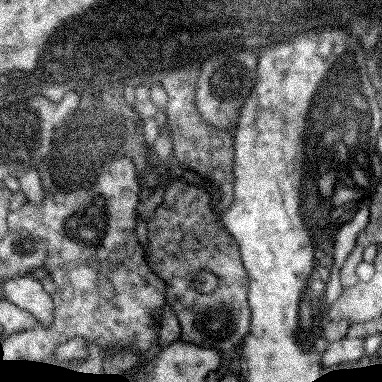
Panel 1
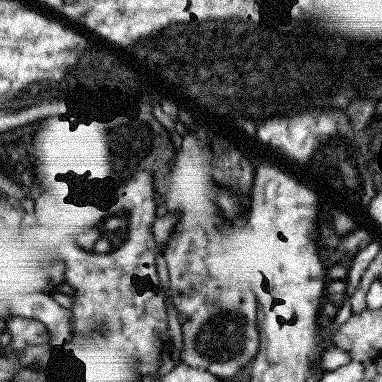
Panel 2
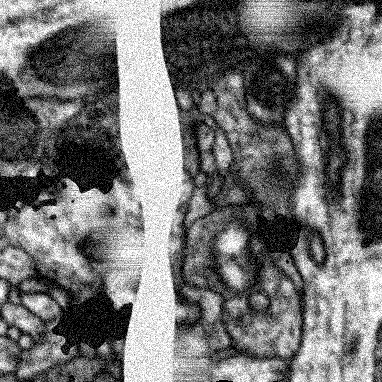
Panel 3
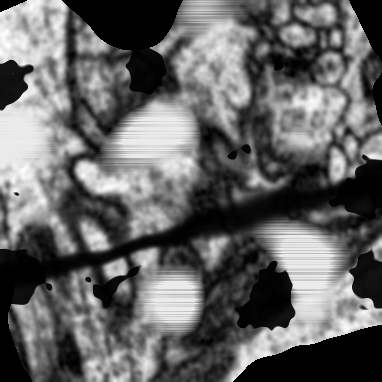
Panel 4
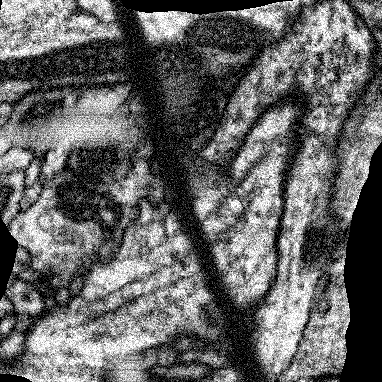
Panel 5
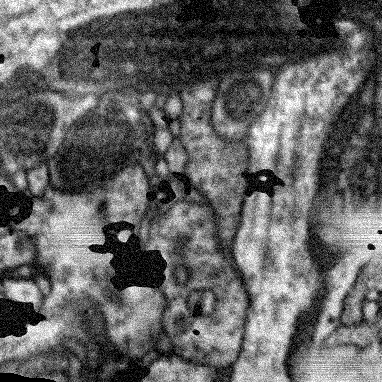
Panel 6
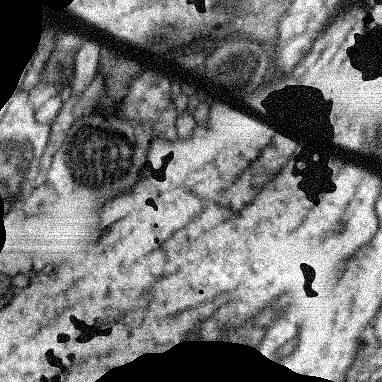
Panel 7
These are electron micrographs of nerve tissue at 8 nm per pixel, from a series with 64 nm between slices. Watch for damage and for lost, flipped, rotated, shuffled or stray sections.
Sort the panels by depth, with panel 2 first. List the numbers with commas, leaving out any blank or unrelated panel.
2, 1, 6, 3, 4, 5, 7

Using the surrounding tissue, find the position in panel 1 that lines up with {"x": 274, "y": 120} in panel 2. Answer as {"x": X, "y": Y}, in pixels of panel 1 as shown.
{"x": 276, "y": 57}

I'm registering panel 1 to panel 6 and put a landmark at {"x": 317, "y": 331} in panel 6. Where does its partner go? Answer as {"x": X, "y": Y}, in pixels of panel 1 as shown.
{"x": 323, "y": 299}

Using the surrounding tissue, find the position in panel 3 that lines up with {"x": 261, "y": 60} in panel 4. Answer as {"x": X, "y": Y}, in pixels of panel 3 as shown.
{"x": 82, "y": 294}

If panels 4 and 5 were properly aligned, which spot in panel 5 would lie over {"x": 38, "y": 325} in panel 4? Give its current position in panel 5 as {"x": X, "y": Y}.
{"x": 370, "y": 134}

